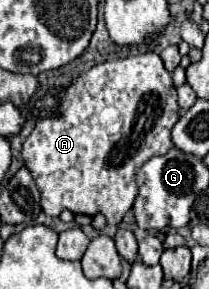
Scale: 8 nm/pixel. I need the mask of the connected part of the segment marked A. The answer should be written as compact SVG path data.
M156 52L96 64L76 78L62 98L60 116L40 118L22 148L24 164L34 174L36 186L42 192L44 214L58 216L62 210L70 210L74 214L94 216L102 212L108 224L120 224L122 216L132 208L138 194L134 174L148 158L166 154L170 148L174 148L170 134L172 126L178 122L178 110L180 106L176 102L172 76Z

